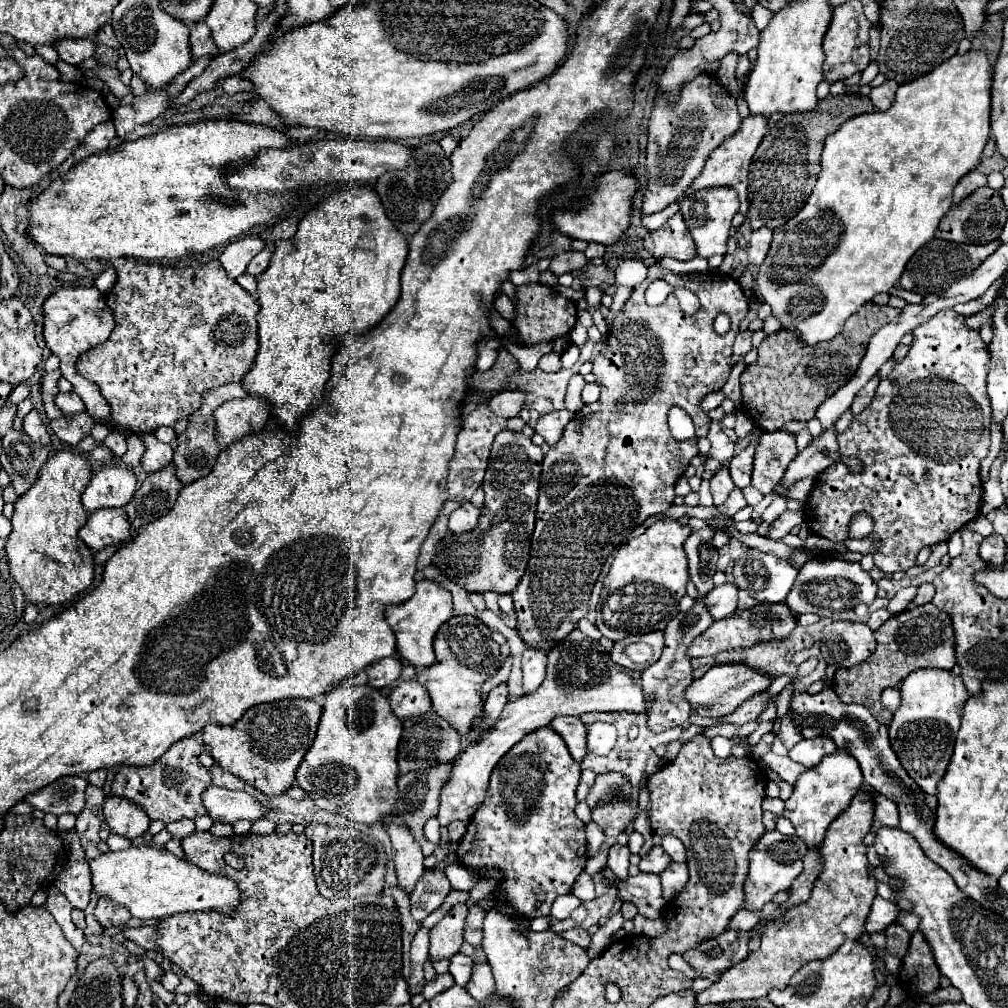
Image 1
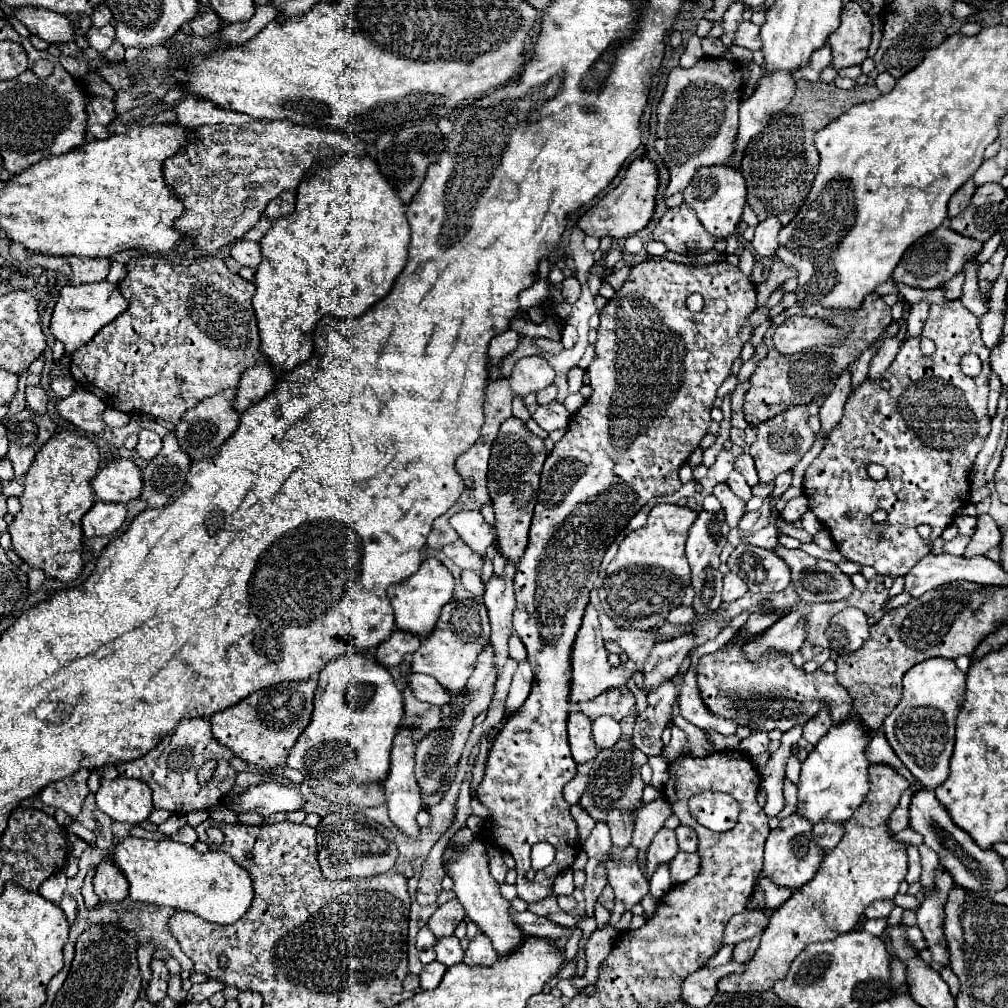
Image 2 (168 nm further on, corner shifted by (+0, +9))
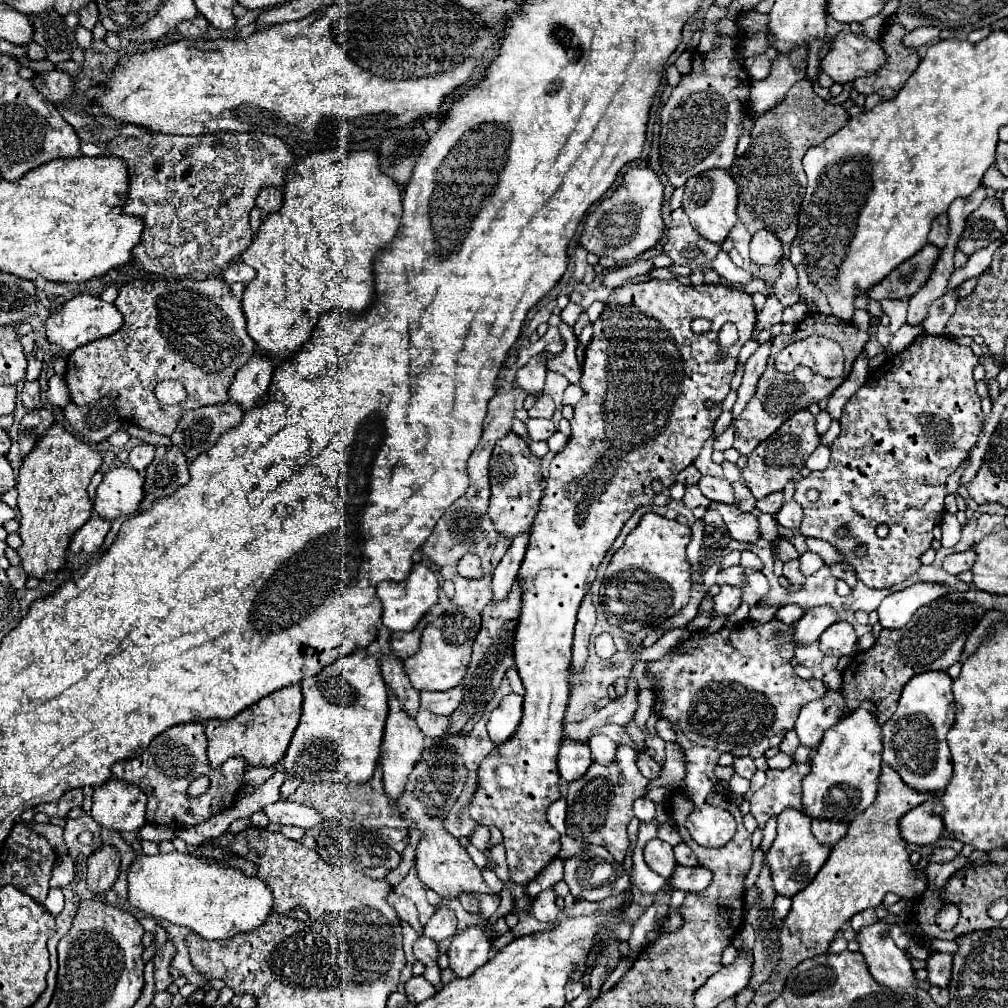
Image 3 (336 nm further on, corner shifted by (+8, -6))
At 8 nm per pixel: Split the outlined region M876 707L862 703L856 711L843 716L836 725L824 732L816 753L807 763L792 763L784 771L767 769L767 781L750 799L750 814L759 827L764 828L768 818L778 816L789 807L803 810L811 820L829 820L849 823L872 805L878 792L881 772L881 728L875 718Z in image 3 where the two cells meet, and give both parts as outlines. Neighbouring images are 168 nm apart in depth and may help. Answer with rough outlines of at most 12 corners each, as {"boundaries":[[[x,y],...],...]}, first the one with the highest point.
{"boundaries":[[[876,707],[824,732],[803,777],[811,820],[849,823],[881,772]],[[810,762],[784,771],[767,781],[750,799],[759,827],[789,807],[802,810],[803,777]]]}

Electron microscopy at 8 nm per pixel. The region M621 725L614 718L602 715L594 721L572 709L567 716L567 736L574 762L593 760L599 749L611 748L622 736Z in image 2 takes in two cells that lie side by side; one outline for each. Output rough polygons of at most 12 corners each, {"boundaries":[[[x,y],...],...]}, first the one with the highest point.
{"boundaries":[[[572,709],[567,736],[576,765],[593,760],[599,749],[592,721]],[[602,715],[592,721],[598,749],[611,748],[622,736],[621,725]]]}

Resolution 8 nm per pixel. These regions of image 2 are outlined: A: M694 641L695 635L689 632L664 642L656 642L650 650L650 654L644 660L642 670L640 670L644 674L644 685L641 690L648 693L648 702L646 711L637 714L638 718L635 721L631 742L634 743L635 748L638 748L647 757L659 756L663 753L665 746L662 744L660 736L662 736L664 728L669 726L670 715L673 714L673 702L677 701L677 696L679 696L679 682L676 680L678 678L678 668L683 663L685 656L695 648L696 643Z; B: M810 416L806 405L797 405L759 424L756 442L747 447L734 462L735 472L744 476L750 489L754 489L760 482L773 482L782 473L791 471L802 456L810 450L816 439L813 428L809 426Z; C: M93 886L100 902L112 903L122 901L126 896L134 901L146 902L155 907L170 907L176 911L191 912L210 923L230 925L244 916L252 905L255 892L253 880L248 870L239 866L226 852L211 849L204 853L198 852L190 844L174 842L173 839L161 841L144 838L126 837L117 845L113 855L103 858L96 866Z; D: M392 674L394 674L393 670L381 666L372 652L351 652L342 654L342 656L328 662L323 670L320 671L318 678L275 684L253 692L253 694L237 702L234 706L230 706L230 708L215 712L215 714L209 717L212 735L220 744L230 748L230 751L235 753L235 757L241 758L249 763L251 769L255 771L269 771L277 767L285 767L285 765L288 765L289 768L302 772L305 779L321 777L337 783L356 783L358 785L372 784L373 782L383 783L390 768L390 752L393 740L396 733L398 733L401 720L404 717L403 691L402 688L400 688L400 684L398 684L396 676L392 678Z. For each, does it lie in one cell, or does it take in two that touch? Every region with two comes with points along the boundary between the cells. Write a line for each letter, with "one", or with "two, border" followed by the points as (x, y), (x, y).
A: two, border (675, 679), (665, 680), (648, 693)
B: two, border (746, 450), (753, 459), (760, 481)
C: two, border (109, 856), (127, 880), (129, 894)
D: two, border (317, 678), (313, 692), (311, 716), (286, 753), (284, 761), (286, 764)

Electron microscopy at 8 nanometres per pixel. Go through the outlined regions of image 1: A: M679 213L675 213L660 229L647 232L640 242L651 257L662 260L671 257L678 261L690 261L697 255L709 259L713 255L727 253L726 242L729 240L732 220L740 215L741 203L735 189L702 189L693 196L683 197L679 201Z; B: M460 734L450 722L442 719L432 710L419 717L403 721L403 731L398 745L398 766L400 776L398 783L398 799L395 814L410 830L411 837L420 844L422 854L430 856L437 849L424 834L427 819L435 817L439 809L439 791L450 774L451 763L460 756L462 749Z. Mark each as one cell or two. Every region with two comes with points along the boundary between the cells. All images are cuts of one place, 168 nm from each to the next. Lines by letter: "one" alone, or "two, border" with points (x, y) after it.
A: two, border (679, 211), (685, 227), (692, 237), (697, 254)
B: two, border (450, 764), (440, 763), (424, 771), (411, 771), (400, 774)

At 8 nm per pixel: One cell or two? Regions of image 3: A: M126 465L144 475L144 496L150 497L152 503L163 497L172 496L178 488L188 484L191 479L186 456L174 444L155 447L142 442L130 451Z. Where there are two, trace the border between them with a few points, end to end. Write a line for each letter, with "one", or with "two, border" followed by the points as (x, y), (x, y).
A: two, border (155, 447), (153, 457), (144, 469), (144, 474)

